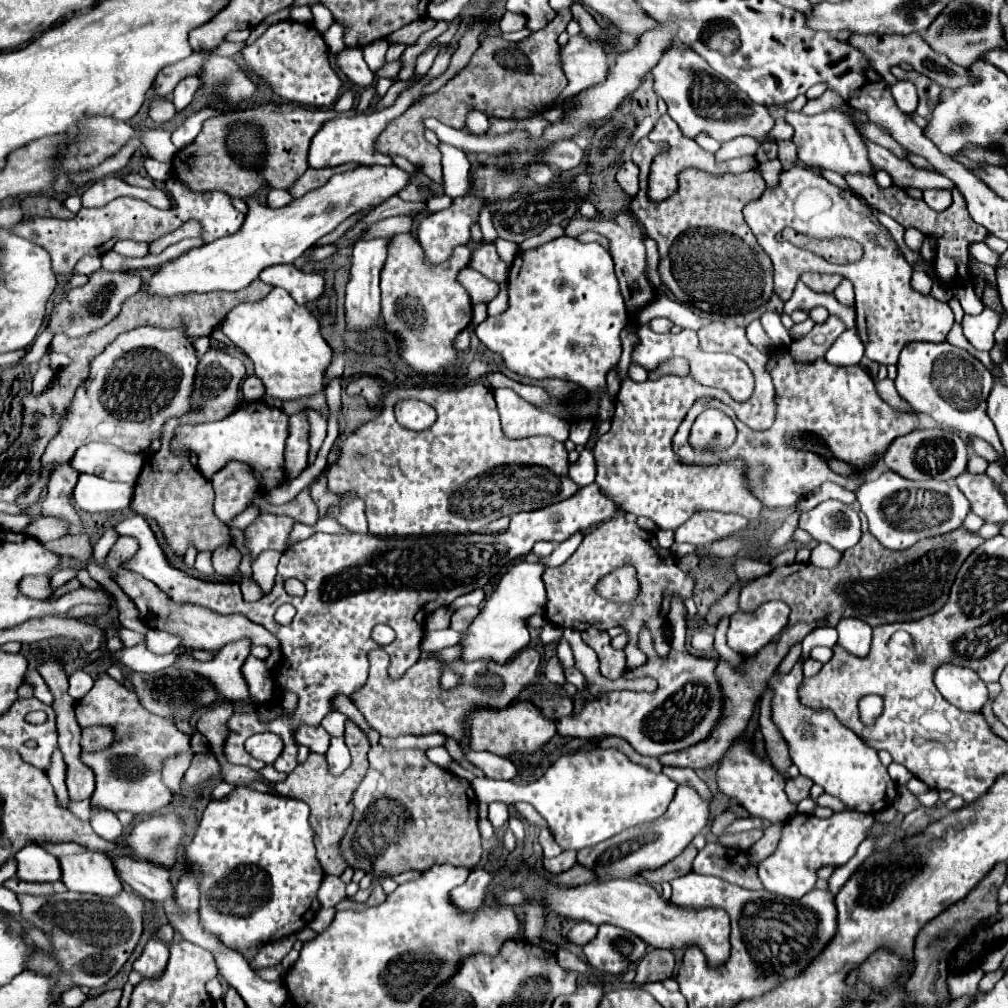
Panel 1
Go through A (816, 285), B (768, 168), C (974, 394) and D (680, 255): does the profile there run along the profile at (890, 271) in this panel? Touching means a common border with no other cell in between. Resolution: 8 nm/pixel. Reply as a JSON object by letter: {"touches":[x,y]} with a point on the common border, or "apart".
{"A":{"touches":[821,273]},"B":{"touches":[778,182]},"C":{"touches":[914,342]},"D":{"touches":[756,238]}}

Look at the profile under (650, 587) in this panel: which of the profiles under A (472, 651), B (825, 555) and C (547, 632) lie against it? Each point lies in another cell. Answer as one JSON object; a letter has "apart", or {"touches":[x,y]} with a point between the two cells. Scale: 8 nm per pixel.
{"A":{"touches":[545,591]},"B":"apart","C":{"touches":[556,625]}}

